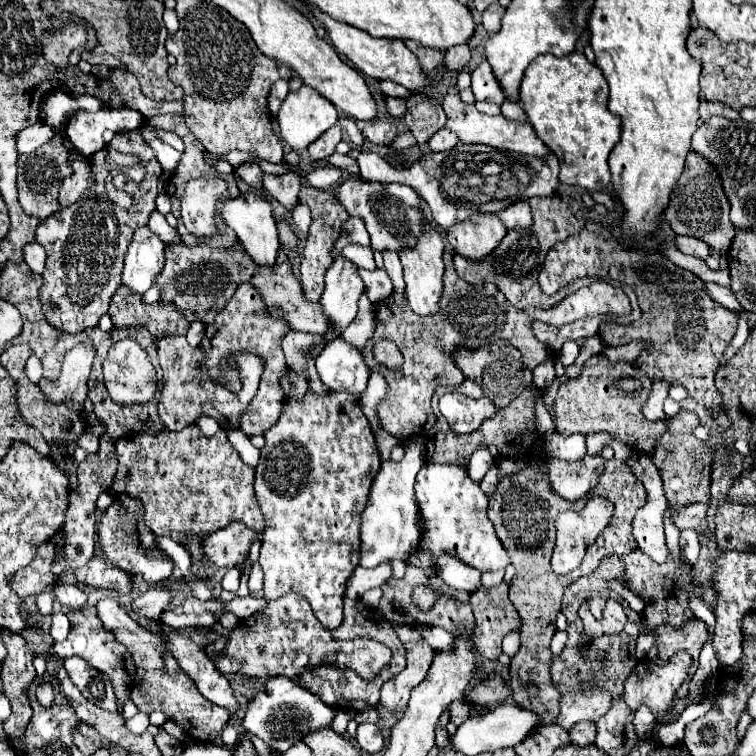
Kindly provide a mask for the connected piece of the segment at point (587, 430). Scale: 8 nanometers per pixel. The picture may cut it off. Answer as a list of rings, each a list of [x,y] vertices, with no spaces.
[[[605,354],[591,356],[583,364],[583,372],[575,380],[567,380],[559,386],[557,398],[553,404],[555,424],[557,432],[563,436],[571,434],[597,434],[597,432],[609,432],[615,438],[623,436],[623,442],[631,448],[639,448],[645,454],[651,454],[655,448],[655,442],[665,432],[665,422],[649,422],[641,414],[641,406],[645,396],[651,390],[651,380],[647,376],[641,376],[641,390],[635,396],[627,396],[621,390],[613,390],[613,378],[621,378],[623,370],[617,364],[605,364]]]

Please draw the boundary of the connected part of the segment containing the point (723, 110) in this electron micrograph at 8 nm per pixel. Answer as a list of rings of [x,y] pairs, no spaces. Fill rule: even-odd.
[[[701,100],[699,114],[701,114],[701,122],[709,122],[709,118],[717,116],[717,114],[723,114],[725,118],[729,119],[740,119],[740,113],[732,108],[719,102],[705,102],[705,100]]]

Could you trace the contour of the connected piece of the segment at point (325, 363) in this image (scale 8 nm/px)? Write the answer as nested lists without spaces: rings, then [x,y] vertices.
[[[333,340],[333,344],[325,344],[321,354],[315,358],[315,366],[321,382],[329,390],[343,390],[359,396],[367,388],[369,370],[359,350],[345,340]]]

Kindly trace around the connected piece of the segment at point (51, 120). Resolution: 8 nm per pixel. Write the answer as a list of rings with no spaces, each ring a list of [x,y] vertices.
[[[51,90],[43,98],[43,116],[41,116],[41,120],[57,132],[57,130],[63,130],[63,122],[67,122],[67,118],[76,111],[81,109],[97,112],[97,108],[101,108],[101,106],[97,104],[97,100],[93,96],[85,94],[81,98],[72,99],[66,94]]]

